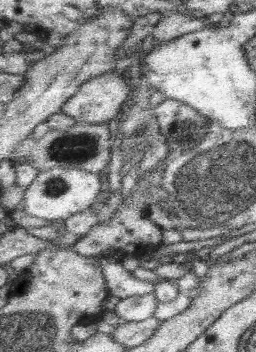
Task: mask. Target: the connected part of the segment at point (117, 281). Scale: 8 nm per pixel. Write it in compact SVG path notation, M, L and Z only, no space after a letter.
M101 256L99 259L106 280L109 282L109 291L120 300L135 295L154 293L156 284L133 277L131 272L121 265L120 259L114 259L111 256Z

